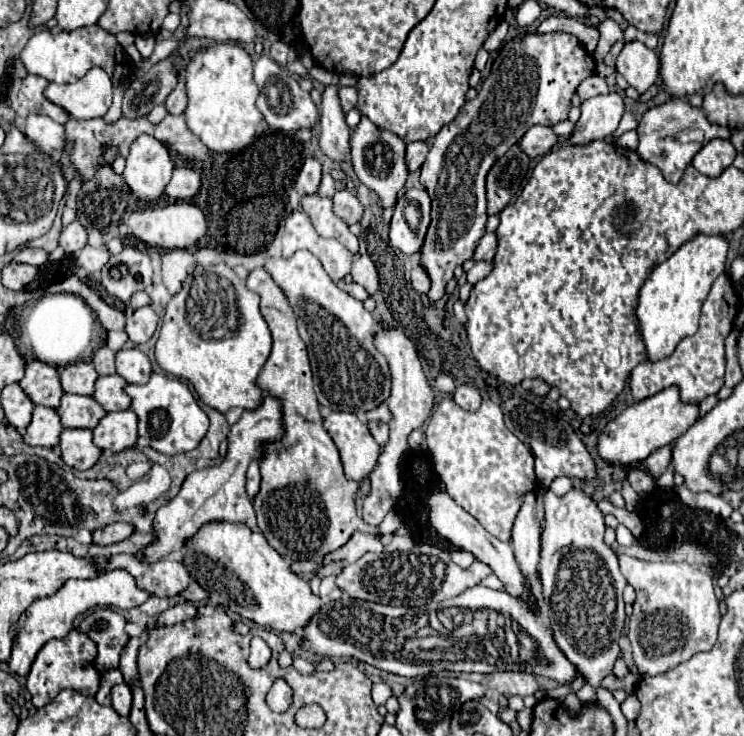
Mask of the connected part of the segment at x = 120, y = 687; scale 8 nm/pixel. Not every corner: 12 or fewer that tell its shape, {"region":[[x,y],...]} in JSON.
{"region":[[129,684],[111,690],[111,706],[127,716],[131,710]]}

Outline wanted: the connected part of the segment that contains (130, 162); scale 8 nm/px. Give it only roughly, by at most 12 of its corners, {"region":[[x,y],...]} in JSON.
{"region":[[141,134],[129,150],[123,178],[153,202],[171,180],[163,142]]}

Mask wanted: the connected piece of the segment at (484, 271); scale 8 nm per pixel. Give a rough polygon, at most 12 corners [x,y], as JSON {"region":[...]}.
{"region":[[475,262],[467,282],[483,280],[493,268],[491,262]]}

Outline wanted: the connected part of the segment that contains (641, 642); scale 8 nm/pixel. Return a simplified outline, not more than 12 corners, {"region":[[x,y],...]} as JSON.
{"region":[[615,554],[637,592],[641,674],[715,646],[713,580],[687,562]]}

